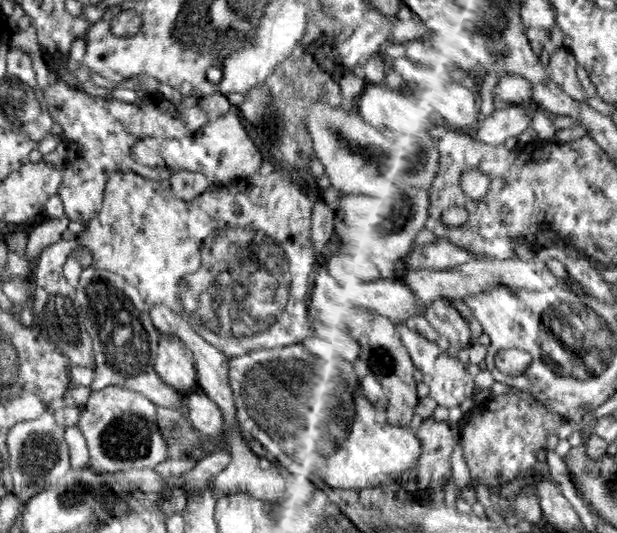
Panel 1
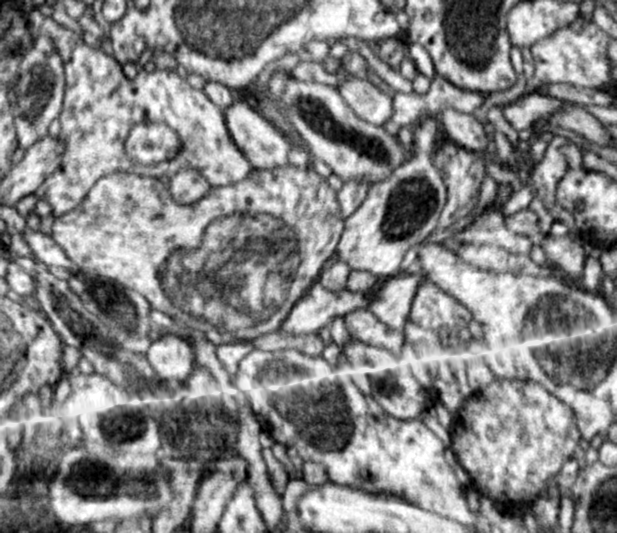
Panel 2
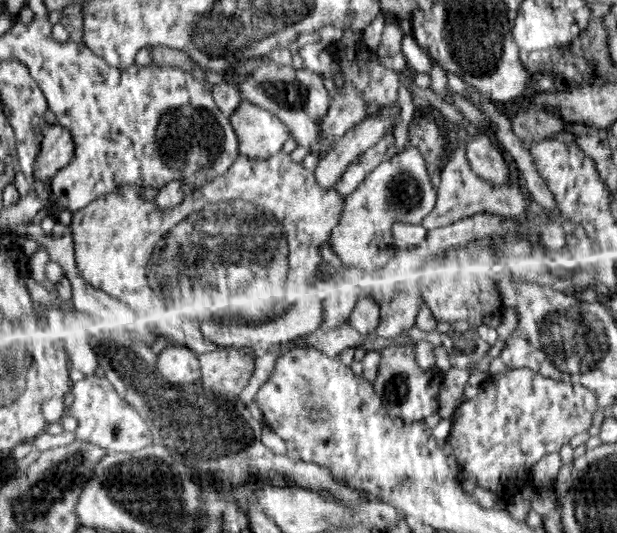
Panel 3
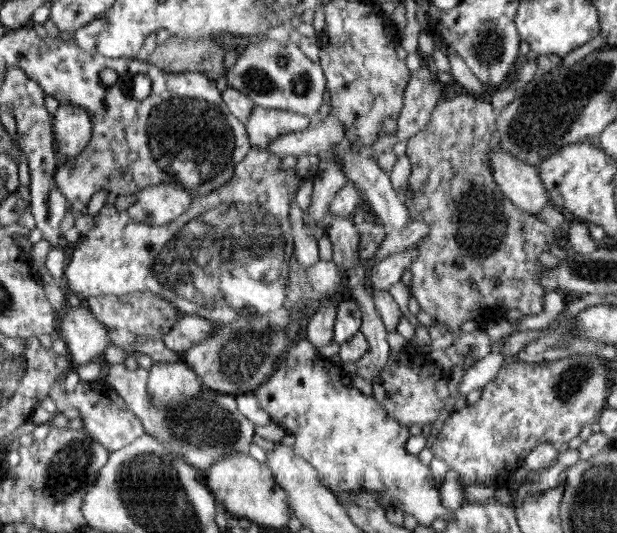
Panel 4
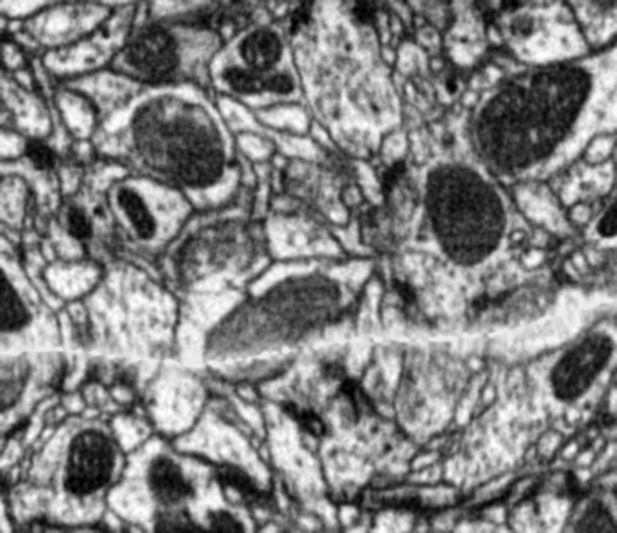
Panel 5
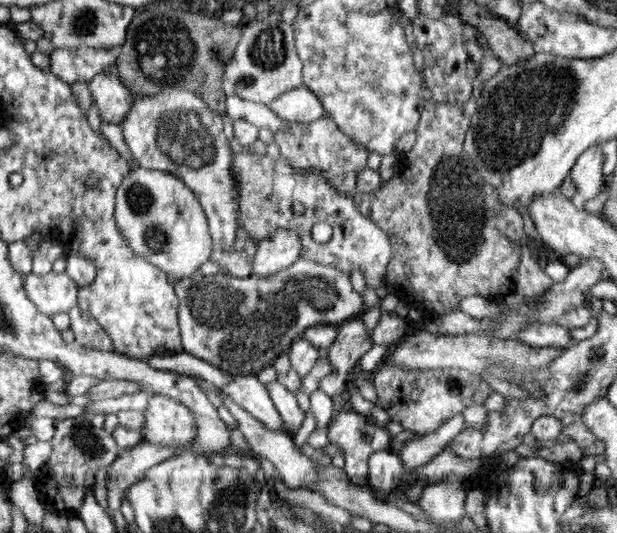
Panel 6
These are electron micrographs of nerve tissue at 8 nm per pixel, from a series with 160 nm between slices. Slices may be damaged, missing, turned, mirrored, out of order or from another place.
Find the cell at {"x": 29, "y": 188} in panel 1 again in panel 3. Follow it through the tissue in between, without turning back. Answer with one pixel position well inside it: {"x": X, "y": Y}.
{"x": 58, "y": 150}

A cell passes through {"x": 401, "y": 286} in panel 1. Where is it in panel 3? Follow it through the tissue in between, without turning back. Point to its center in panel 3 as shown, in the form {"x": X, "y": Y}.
{"x": 307, "y": 316}

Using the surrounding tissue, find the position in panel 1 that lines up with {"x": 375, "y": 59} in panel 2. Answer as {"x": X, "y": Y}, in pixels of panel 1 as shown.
{"x": 376, "y": 57}

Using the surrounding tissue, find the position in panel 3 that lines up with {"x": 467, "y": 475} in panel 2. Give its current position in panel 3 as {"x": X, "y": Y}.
{"x": 462, "y": 467}

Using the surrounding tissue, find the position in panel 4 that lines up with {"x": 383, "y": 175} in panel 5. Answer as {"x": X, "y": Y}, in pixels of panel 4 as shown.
{"x": 389, "y": 169}

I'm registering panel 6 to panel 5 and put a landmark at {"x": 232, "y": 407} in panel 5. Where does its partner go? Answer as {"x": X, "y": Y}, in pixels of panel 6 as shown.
{"x": 228, "y": 411}

